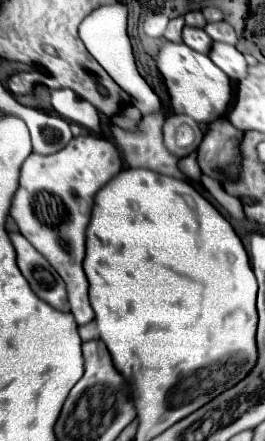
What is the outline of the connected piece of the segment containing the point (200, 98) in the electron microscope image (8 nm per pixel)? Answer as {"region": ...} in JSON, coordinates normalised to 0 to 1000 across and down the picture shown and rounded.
{"region":[[[626,95],[596,118],[596,159],[642,209],[642,236],[657,259],[702,259],[740,277],[808,277],[853,259],[875,222],[868,177],[815,150],[777,122],[709,109],[694,95]]]}

